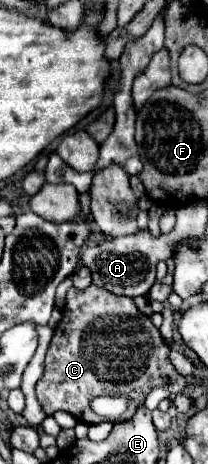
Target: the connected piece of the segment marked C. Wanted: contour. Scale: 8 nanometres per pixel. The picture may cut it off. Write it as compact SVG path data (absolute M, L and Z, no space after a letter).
M94 284L86 290L70 288L66 296L64 316L54 328L54 338L46 352L46 370L36 384L38 402L42 404L42 410L48 416L52 416L56 410L64 410L84 424L98 424L98 414L92 412L88 402L104 394L118 394L126 396L130 402L138 402L142 398L142 392L164 384L164 374L178 374L168 358L168 352L170 346L164 342L150 318L136 308L132 298L118 298Z

